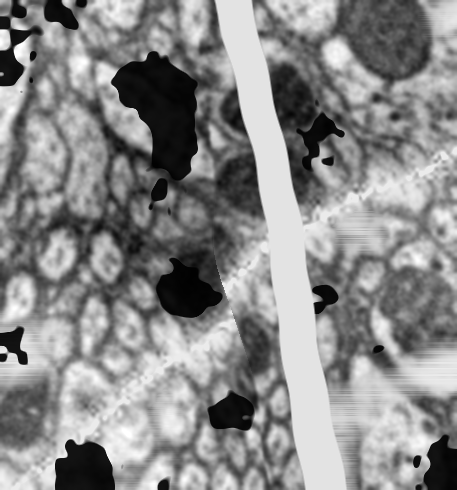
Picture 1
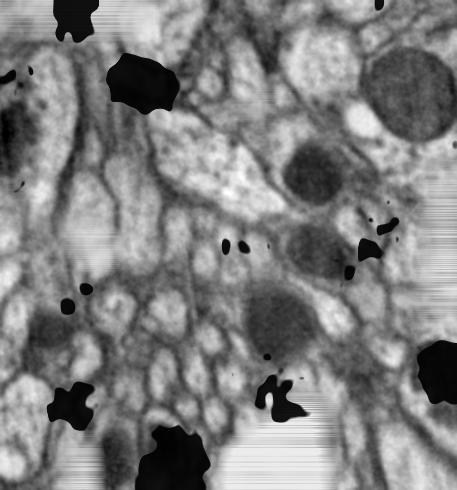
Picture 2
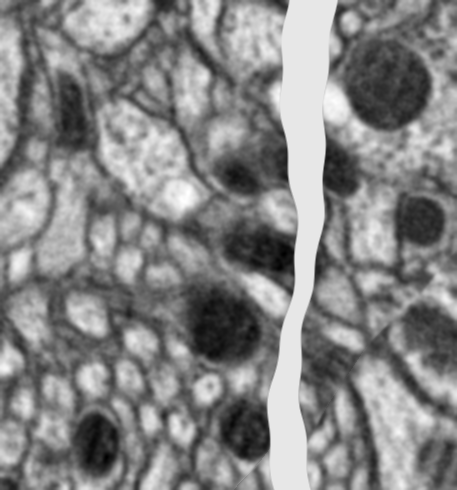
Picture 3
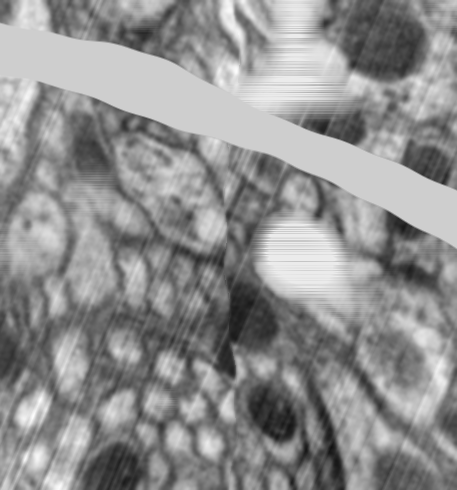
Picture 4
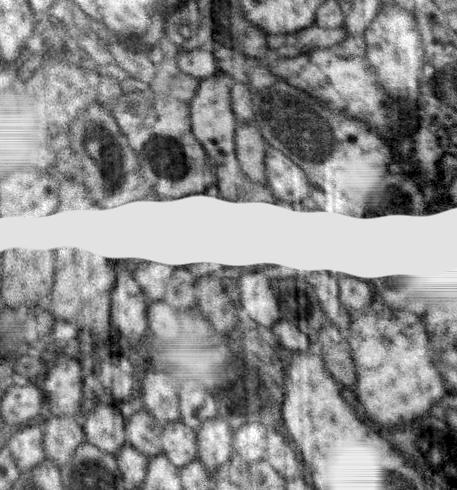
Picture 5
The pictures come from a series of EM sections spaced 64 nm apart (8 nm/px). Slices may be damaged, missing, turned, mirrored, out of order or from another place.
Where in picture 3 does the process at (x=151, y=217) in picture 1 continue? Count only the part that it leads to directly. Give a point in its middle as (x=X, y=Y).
(x=130, y=260)

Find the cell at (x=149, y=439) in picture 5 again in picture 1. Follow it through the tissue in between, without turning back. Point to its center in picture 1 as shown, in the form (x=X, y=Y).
(x=129, y=324)

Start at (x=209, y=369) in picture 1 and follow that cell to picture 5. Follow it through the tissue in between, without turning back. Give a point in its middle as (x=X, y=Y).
(x=197, y=483)

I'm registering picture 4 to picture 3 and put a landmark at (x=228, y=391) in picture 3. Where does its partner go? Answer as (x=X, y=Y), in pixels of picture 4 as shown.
(x=252, y=371)

